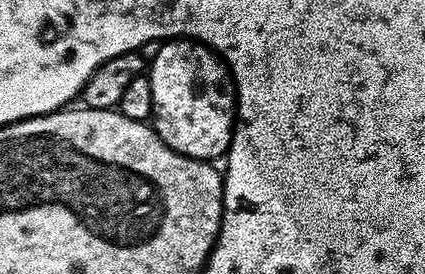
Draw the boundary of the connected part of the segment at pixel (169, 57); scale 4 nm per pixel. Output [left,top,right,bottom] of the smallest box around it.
[148,38,236,162]

